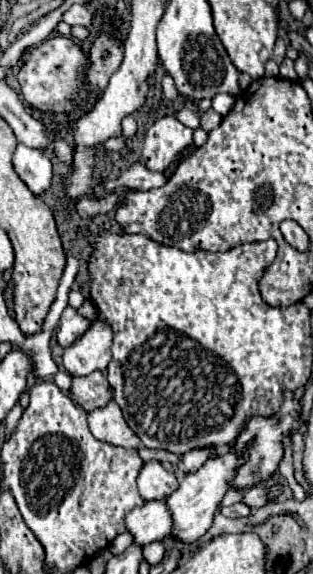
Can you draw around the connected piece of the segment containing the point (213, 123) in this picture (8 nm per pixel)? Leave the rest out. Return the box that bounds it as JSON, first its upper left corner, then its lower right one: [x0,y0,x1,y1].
[200,108,222,132]

